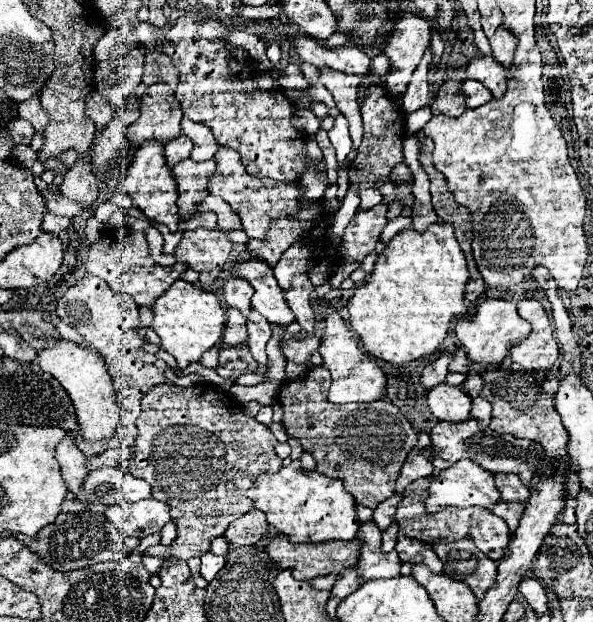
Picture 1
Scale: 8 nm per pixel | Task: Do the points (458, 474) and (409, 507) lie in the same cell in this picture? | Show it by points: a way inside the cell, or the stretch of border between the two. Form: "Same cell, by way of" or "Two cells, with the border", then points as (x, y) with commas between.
Two cells, with the border (433, 475), (429, 496), (425, 503), (428, 512), (439, 512), (447, 507), (464, 509), (472, 506), (479, 506), (492, 511)

